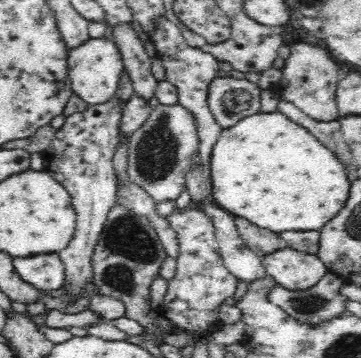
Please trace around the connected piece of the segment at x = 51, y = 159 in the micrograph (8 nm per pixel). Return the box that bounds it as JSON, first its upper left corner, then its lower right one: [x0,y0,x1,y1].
[41,99,121,314]

